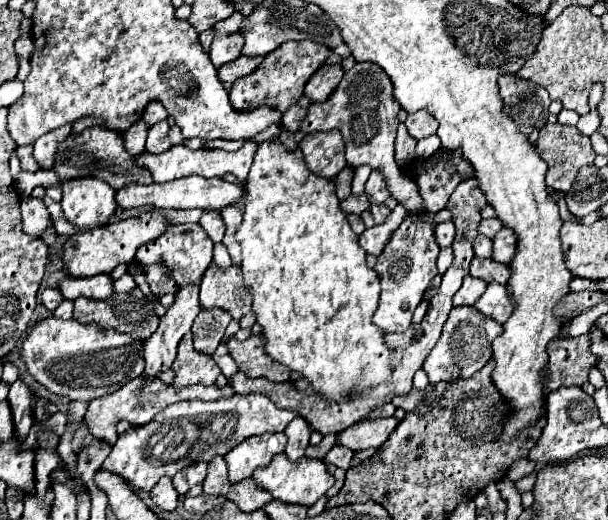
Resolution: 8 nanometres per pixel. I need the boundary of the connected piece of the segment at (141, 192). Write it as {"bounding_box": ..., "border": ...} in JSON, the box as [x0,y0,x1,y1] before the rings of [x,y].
{"bounding_box":[116,176,244,210],"border":[[[186,176],[164,184],[130,184],[116,190],[116,206],[122,210],[140,208],[140,206],[154,206],[154,208],[172,208],[172,210],[186,210],[186,208],[200,208],[200,210],[220,210],[228,204],[240,202],[244,196],[244,188],[230,184],[222,178],[202,178],[202,176]]]}

